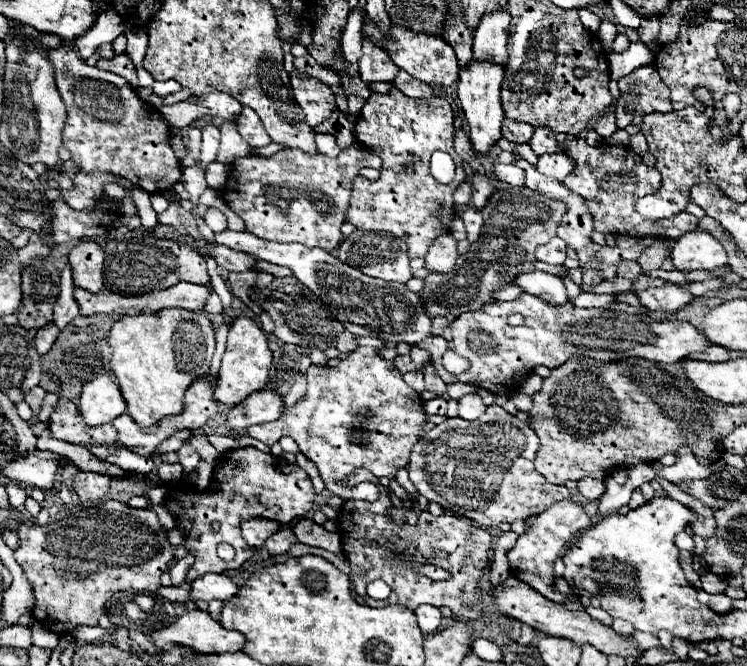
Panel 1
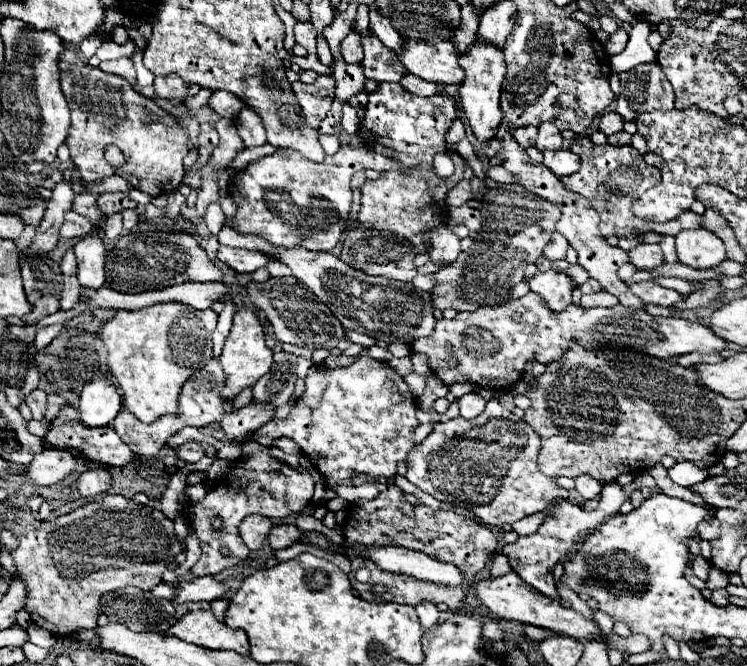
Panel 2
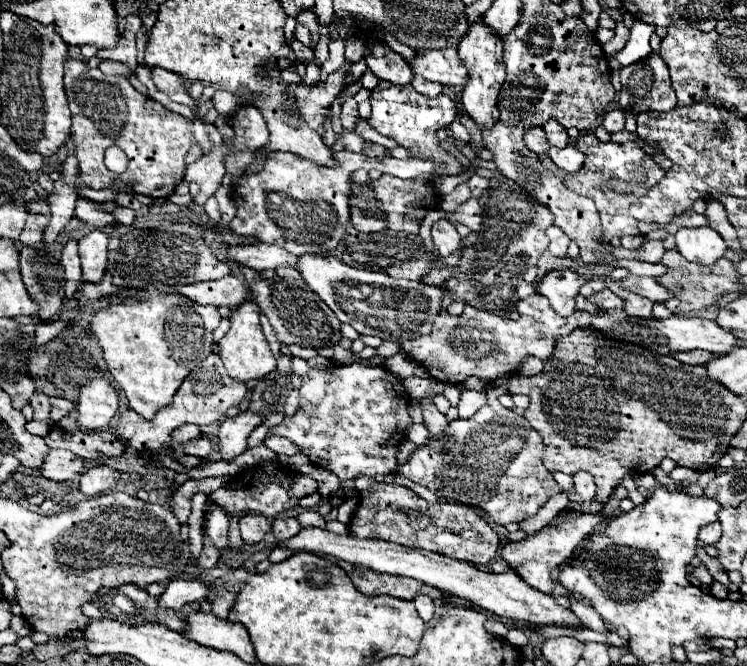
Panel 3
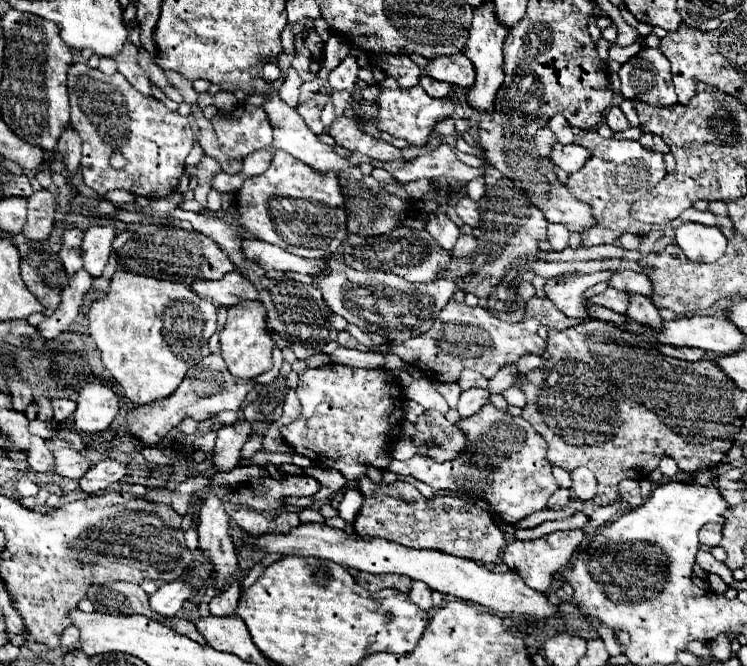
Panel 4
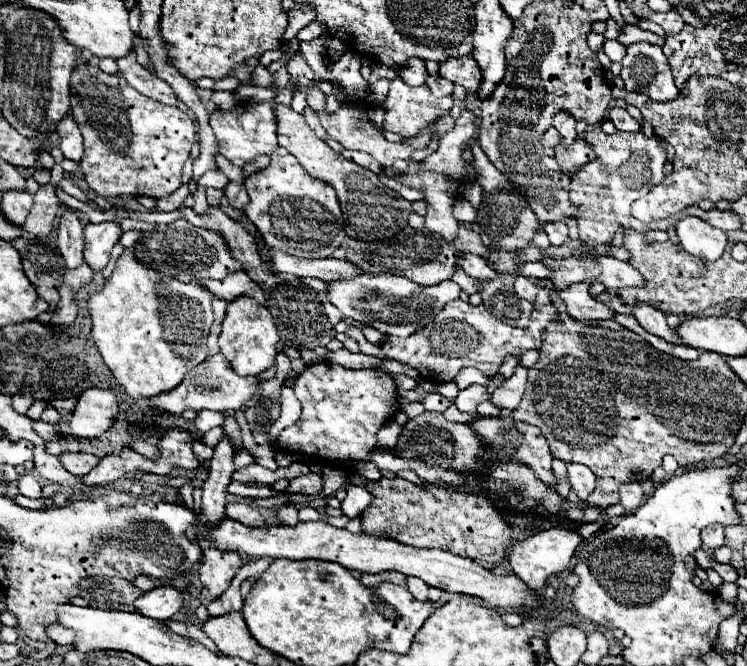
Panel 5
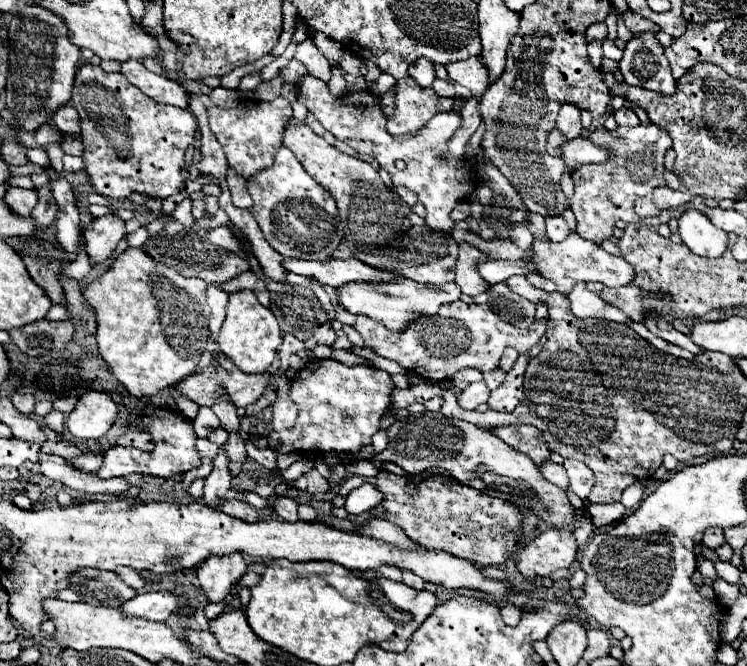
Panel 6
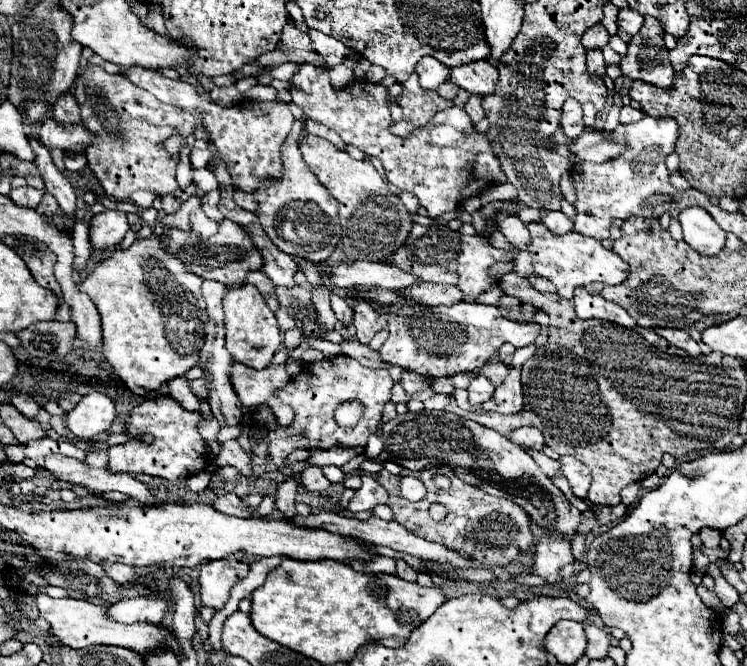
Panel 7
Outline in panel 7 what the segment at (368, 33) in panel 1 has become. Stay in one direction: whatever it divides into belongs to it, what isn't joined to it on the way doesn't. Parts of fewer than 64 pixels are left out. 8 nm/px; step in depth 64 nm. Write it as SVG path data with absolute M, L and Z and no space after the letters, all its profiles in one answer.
M476 60L464 66L452 68L450 80L470 94L486 96L496 88L496 82L498 82L496 74L498 70L494 64L490 64L488 60Z

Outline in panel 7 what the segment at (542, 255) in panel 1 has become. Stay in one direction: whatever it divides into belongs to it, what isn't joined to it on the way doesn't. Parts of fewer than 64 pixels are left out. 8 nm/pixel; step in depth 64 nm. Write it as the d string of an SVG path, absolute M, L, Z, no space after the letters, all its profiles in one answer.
M548 212L548 214L544 216L544 226L546 226L552 234L556 234L556 236L564 236L564 234L568 234L568 232L572 230L574 222L572 222L566 214L562 214L562 212Z

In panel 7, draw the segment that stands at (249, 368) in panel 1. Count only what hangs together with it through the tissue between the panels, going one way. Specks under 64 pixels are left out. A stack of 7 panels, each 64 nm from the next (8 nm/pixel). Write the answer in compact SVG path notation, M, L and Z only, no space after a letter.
M240 286L240 288L228 288L224 296L224 328L226 328L226 346L232 354L234 362L246 364L254 370L262 370L272 362L274 352L280 346L280 328L276 322L274 312L266 306L260 292L254 286Z

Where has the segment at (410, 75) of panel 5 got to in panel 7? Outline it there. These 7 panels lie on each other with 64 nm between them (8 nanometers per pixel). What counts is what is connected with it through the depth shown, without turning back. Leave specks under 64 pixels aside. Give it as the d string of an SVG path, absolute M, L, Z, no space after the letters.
M422 58L416 64L414 72L420 78L420 86L432 88L432 90L436 90L444 80L450 78L450 68L444 66L442 62L436 62L434 58Z

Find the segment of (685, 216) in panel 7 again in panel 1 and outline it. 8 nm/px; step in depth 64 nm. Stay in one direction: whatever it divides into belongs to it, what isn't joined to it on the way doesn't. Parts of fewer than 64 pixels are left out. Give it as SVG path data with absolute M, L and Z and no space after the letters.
M692 230L676 240L672 248L672 264L676 270L716 270L728 264L724 246L704 230Z

